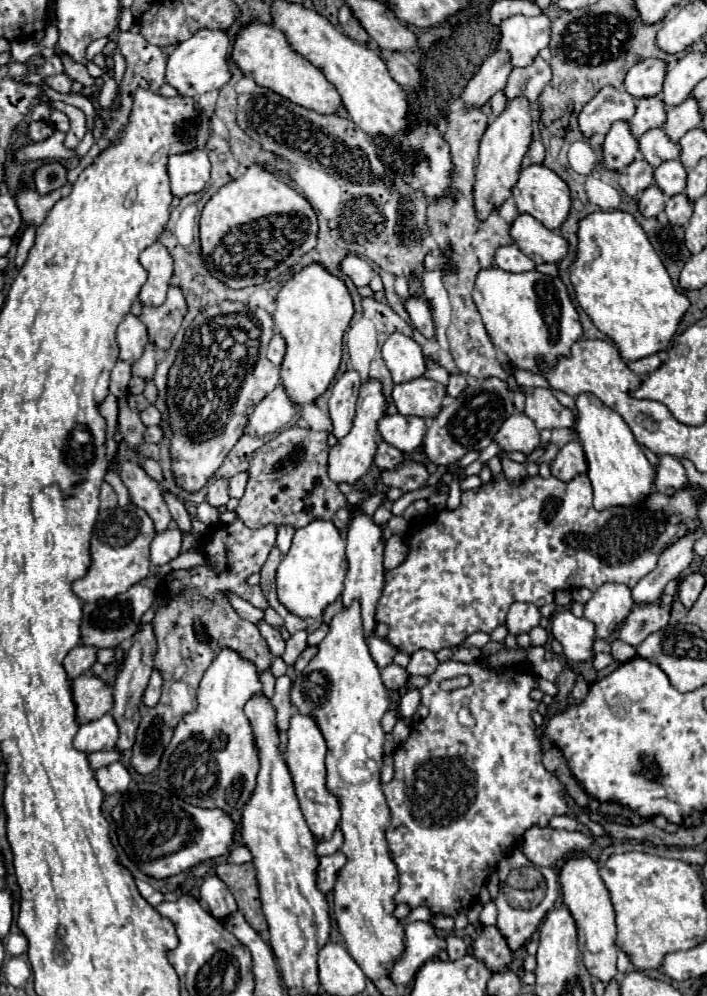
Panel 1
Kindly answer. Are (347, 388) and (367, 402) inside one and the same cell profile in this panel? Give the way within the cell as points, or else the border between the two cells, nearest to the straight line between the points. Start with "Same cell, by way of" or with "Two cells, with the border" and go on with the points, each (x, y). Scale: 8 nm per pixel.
Two cells, with the border (338, 439), (346, 436), (352, 426), (356, 412), (355, 404), (357, 403), (362, 381)

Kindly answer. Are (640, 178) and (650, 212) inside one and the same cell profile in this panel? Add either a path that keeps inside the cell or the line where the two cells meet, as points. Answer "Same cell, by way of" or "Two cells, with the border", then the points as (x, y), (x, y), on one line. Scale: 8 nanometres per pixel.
Two cells, with the border (637, 199), (638, 197), (640, 197), (640, 193), (643, 193), (643, 190), (646, 190), (649, 186), (652, 186), (654, 183)

